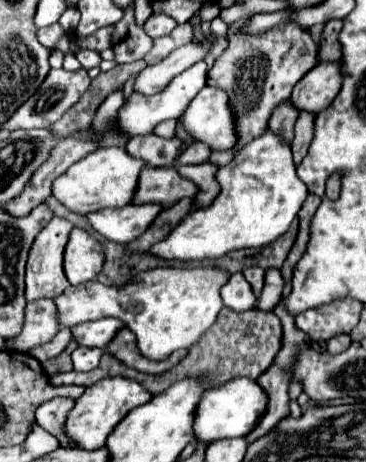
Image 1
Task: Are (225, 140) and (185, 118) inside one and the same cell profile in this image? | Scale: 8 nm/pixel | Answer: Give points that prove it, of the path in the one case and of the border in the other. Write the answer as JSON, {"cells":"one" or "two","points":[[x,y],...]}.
{"cells":"one","points":[[204,136]]}

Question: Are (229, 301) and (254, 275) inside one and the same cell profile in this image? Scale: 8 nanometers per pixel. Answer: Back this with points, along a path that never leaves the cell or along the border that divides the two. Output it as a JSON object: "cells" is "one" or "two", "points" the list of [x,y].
{"cells":"two","points":[[242,272],[246,281],[252,286],[252,291],[257,298]]}

